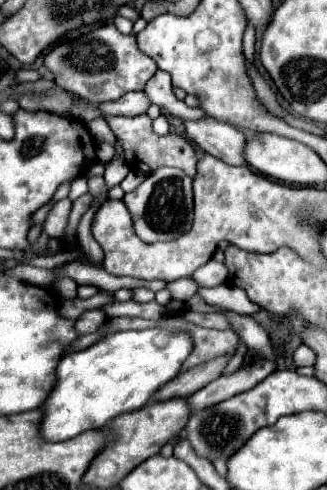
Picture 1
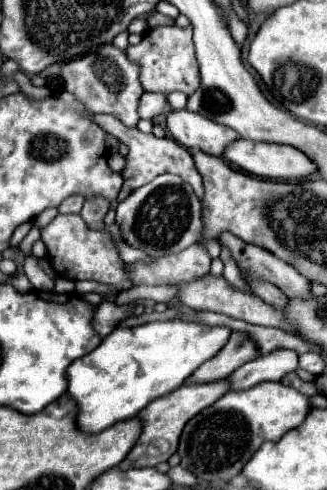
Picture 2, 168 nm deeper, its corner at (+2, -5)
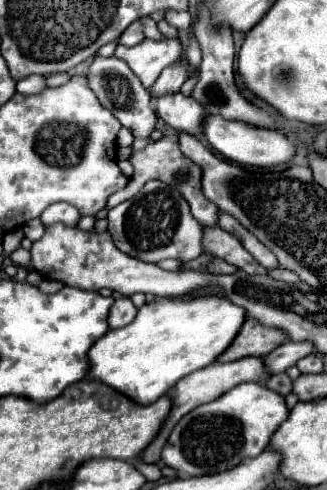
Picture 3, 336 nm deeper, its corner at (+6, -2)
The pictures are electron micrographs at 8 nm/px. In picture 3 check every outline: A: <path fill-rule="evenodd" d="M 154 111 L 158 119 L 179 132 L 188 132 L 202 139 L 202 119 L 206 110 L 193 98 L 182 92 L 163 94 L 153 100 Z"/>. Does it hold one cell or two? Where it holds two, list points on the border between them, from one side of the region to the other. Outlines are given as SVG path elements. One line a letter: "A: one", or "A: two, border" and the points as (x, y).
A: one

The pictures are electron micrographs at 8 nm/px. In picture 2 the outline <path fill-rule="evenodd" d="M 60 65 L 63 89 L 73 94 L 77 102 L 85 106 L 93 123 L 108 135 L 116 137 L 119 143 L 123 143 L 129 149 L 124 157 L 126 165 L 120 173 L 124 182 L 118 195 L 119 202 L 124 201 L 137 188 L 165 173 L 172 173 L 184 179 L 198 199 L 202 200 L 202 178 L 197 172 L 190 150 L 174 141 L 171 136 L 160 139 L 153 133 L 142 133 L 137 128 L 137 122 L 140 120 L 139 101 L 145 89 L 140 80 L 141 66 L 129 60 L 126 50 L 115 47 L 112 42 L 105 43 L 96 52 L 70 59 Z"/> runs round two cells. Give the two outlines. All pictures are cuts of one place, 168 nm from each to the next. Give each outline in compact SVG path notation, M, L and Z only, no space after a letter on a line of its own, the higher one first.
M112 42L105 43L96 52L60 65L63 89L73 94L90 114L114 115L129 127L137 126L139 101L145 89L140 80L141 66L129 60L126 50L115 47Z
M90 114L89 118L98 127L101 127L101 130L106 131L112 137L116 137L119 143L123 143L129 149L126 157L124 157L126 165L123 168L123 172L120 173L124 182L118 195L119 202L124 201L137 188L146 185L146 183L153 181L155 177L165 173L172 173L172 175L178 175L178 177L184 179L185 182L189 183L198 199L202 200L202 195L204 195L202 178L199 172L197 172L189 149L174 141L171 136L165 136L160 139L155 137L153 133L142 133L137 126L129 127L123 124L117 117L114 117L114 115Z

